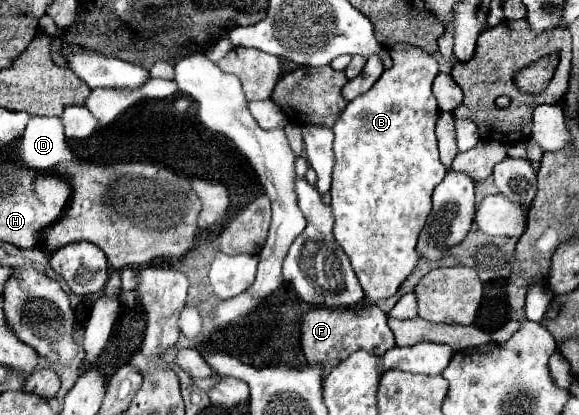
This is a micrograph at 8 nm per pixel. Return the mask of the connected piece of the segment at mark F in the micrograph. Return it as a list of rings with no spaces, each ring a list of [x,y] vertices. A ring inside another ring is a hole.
[[[311,308],[303,314],[301,320],[301,350],[307,358],[307,364],[329,364],[325,376],[341,362],[345,356],[355,350],[367,350],[371,354],[383,354],[395,346],[393,332],[387,326],[387,314],[379,308],[349,308],[349,310],[331,310],[331,308]]]

